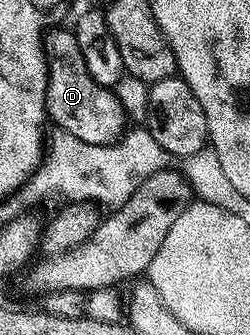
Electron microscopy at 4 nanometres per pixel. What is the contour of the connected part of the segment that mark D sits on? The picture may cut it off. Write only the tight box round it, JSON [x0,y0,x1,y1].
[44,26,128,144]

